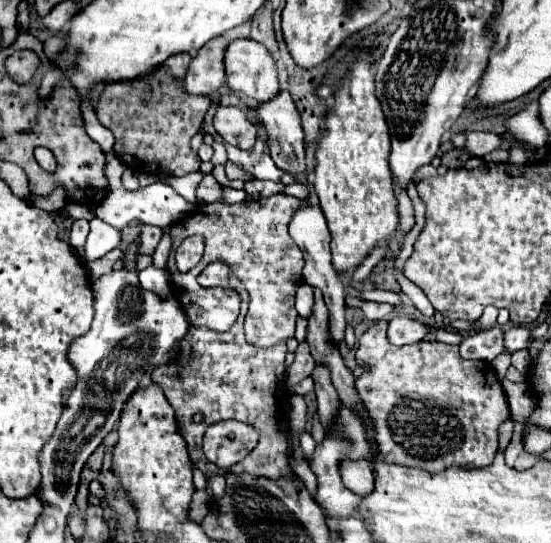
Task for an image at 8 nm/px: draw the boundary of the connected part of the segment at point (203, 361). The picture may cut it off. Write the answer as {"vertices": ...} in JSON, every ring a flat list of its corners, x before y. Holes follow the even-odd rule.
{"vertices":[[246,307,240,311,240,317,226,333,212,331,208,327,190,327,186,337,182,337,172,353,172,359,152,371,152,381,164,389,166,399,176,411,178,429,188,443,190,457,194,465,206,475,222,475,222,471,206,461,202,451,204,429,222,419,238,419,250,423,260,433,260,443,254,451,238,465,232,467,232,473,250,473,256,477,292,477,290,455,288,455,288,393,284,385,286,371,286,345,274,345,270,349,258,349,244,339,242,319],[202,411,204,423,194,423,192,415]]}

